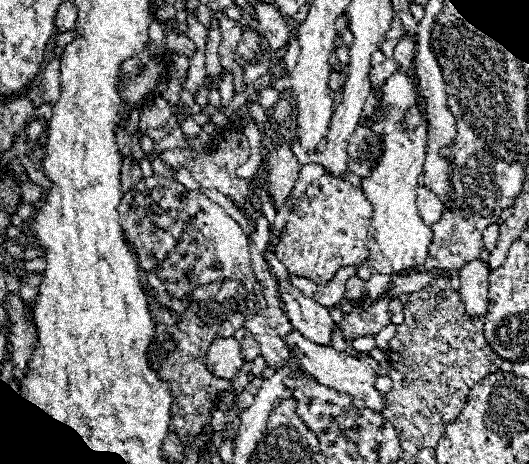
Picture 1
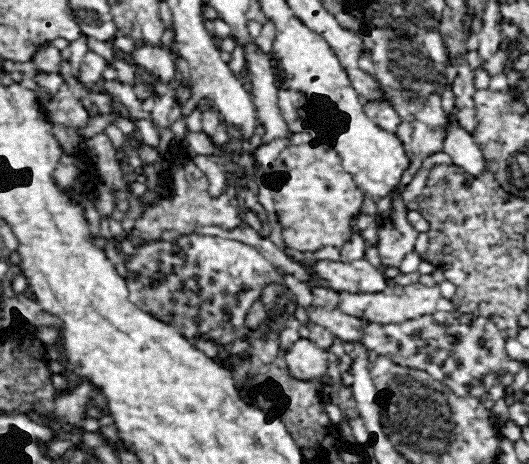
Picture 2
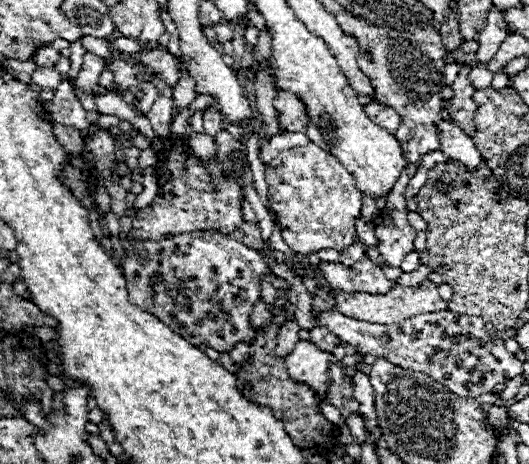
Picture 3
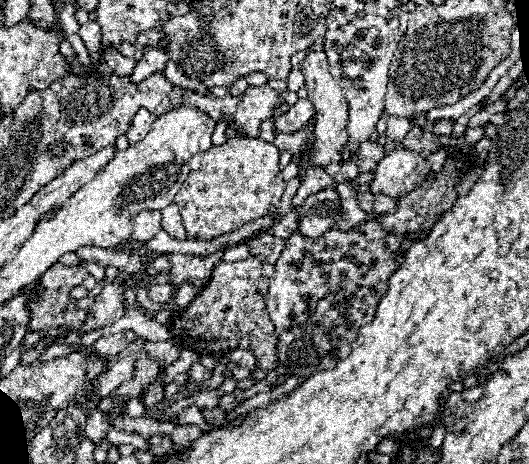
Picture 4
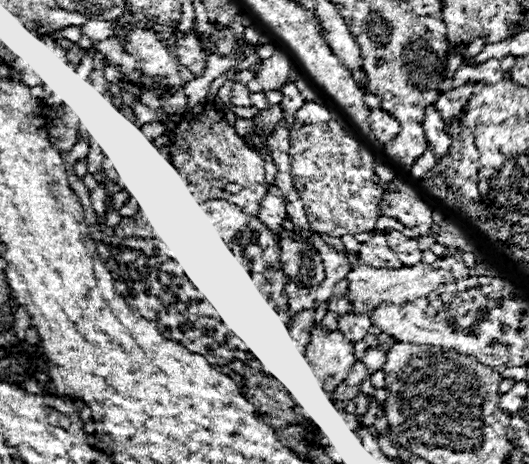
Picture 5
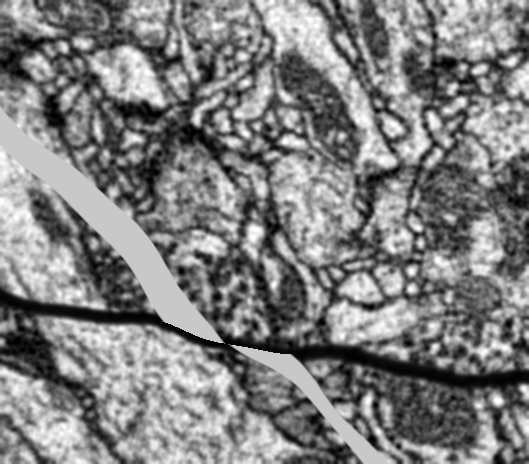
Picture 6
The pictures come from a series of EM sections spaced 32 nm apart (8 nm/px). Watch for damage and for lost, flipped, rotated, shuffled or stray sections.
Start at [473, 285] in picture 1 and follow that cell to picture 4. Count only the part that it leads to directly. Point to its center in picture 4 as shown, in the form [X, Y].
[154, 60]

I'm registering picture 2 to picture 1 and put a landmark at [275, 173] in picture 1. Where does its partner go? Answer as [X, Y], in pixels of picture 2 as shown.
[239, 178]

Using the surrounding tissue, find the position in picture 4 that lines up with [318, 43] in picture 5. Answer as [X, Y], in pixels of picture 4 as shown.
[71, 202]

